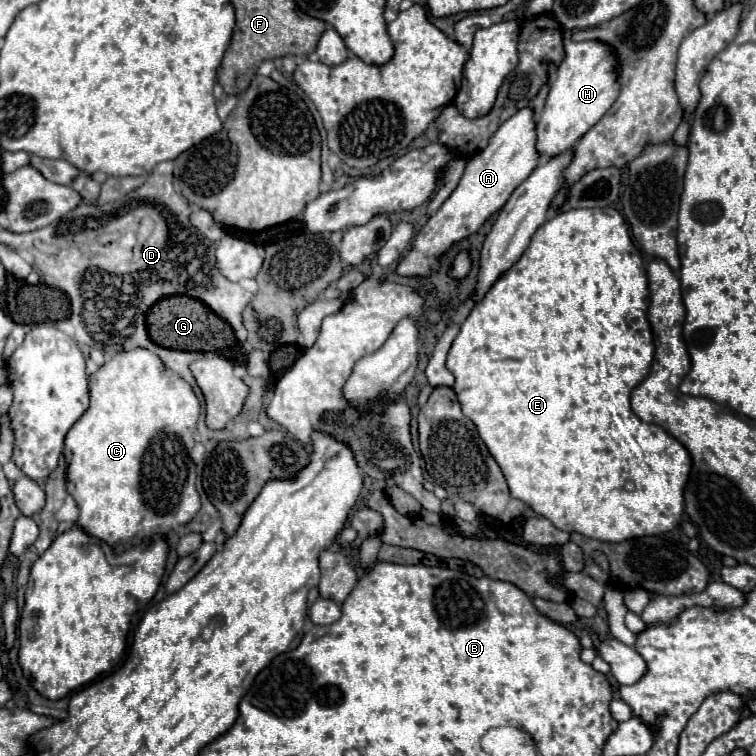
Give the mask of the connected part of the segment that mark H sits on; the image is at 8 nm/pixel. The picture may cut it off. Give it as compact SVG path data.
M566 34L564 48L566 58L552 76L550 94L536 126L536 146L538 152L546 156L556 156L564 150L570 150L592 128L592 124L596 124L604 112L608 112L620 94L620 82L616 80L616 52L612 52L610 44L604 44L600 40L572 42Z

